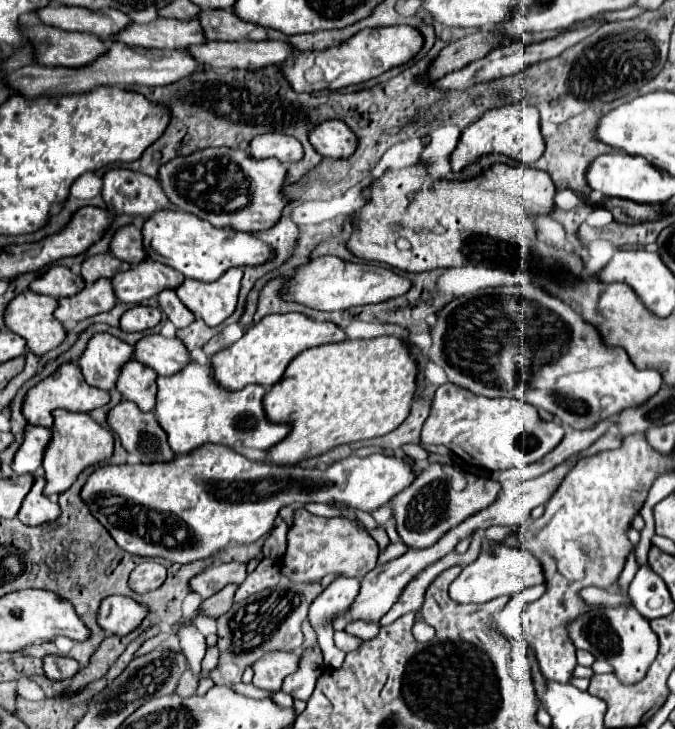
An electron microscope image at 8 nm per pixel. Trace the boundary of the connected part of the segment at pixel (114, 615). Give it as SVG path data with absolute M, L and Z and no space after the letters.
M106 596L100 602L96 622L104 632L110 632L114 636L126 636L142 622L146 612L146 606L140 606L132 598Z

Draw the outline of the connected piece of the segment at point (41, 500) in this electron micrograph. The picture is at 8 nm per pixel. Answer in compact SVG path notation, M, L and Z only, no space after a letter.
M36 474L34 476L34 486L28 492L28 496L22 502L22 508L18 512L18 518L22 524L28 526L38 526L44 522L52 522L60 516L60 506L52 502L48 496L44 496L44 476Z

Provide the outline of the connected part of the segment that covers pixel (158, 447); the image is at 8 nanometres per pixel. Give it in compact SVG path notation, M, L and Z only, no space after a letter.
M120 400L120 404L108 412L108 424L118 434L124 450L138 456L144 464L168 462L174 458L154 412L142 412L134 402Z

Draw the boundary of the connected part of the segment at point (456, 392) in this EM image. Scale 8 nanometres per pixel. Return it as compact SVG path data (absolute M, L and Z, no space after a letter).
M442 384L436 390L436 396L432 400L432 410L428 420L424 422L420 440L422 444L442 444L446 446L450 452L454 452L454 440L456 446L470 456L470 460L474 460L478 466L486 468L486 470L506 470L506 468L514 468L514 466L528 466L538 462L540 458L544 458L548 452L552 452L560 440L564 438L566 430L564 426L558 426L554 422L546 422L538 416L536 408L530 406L528 402L522 402L518 398L486 398L486 396L476 396L456 384Z

